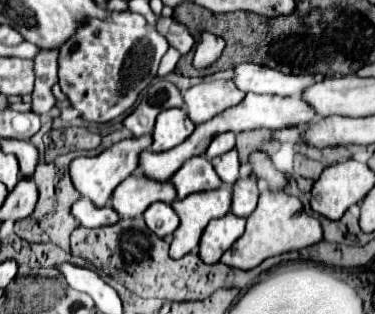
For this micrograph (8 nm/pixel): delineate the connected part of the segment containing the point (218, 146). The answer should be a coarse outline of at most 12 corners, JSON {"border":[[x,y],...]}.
{"border":[[221,133],[211,141],[207,159],[231,151],[235,147],[233,133]]}

